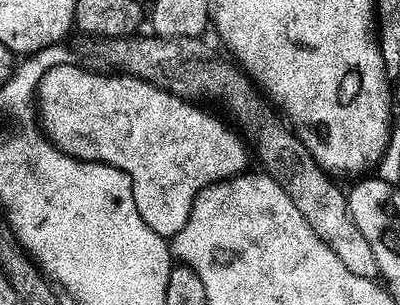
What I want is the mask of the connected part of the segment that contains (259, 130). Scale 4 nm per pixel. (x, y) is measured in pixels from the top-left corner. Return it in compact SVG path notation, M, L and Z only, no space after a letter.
M143 36L99 39L94 42L95 49L105 64L112 65L107 67L120 74L140 77L184 101L216 105L211 106L216 110L224 109L249 142L254 156L255 153L259 156L259 161L263 164L260 165L262 172L273 178L283 188L285 195L293 199L293 207L297 207L297 211L305 215L305 223L313 227L313 231L327 244L329 251L333 251L333 255L337 255L337 259L341 259L346 269L353 271L353 275L361 275L361 279L370 281L376 280L379 277L377 255L373 255L373 247L369 247L369 239L361 235L357 223L353 223L347 193L334 185L336 182L332 174L326 173L315 162L313 155L309 155L301 139L284 124L280 114L268 104L264 94L238 64L226 56L218 57L206 45L206 40L198 37Z

